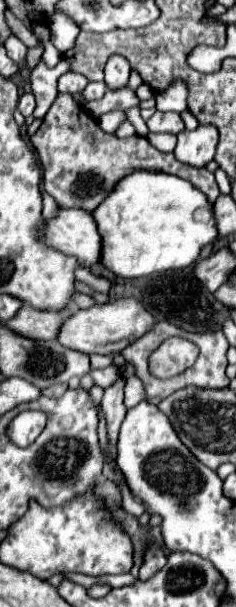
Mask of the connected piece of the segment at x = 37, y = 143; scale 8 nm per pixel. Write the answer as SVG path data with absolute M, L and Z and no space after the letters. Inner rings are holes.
M71 94L57 96L45 114L41 128L31 136L31 144L35 146L43 168L43 188L61 208L81 208L85 212L93 212L99 202L103 202L113 192L115 184L135 170L159 170L181 176L203 190L211 202L215 202L219 196L219 186L213 172L207 168L179 164L173 152L159 152L143 136L135 134L121 140L115 134L103 132L97 120L83 106L79 106Z

